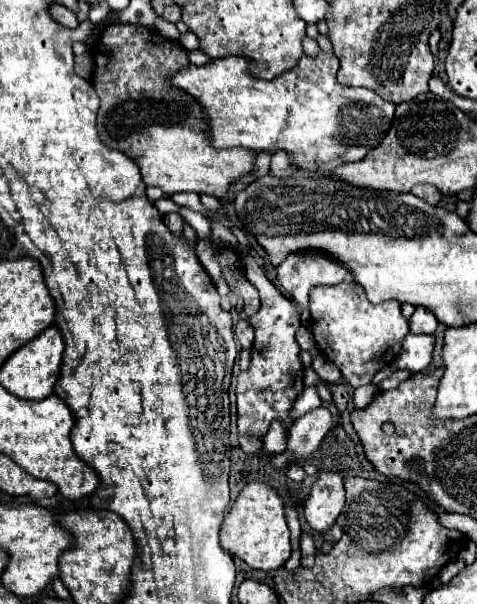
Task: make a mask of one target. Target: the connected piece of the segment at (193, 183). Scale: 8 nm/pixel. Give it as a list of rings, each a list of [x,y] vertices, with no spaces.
[[[110,25],[110,27],[104,27],[92,47],[92,53],[94,53],[94,75],[92,75],[92,83],[94,83],[94,89],[100,97],[100,111],[98,111],[98,135],[102,139],[104,145],[112,147],[112,149],[118,149],[122,153],[126,153],[130,159],[134,159],[134,163],[140,167],[140,173],[142,173],[142,181],[146,185],[154,185],[154,187],[160,187],[166,195],[174,195],[174,193],[180,193],[180,191],[192,191],[192,193],[198,193],[198,195],[212,195],[216,199],[226,199],[230,203],[234,203],[236,199],[236,193],[230,189],[234,183],[238,183],[242,177],[246,175],[252,175],[254,171],[254,165],[256,165],[256,153],[252,153],[250,149],[244,149],[244,147],[238,147],[238,149],[216,149],[212,143],[210,143],[210,121],[206,119],[206,109],[192,97],[188,95],[186,91],[170,85],[172,77],[176,71],[184,69],[190,65],[188,61],[188,51],[180,45],[180,43],[174,43],[174,41],[168,41],[164,39],[158,31],[150,29],[150,27],[142,27],[142,25]]]

